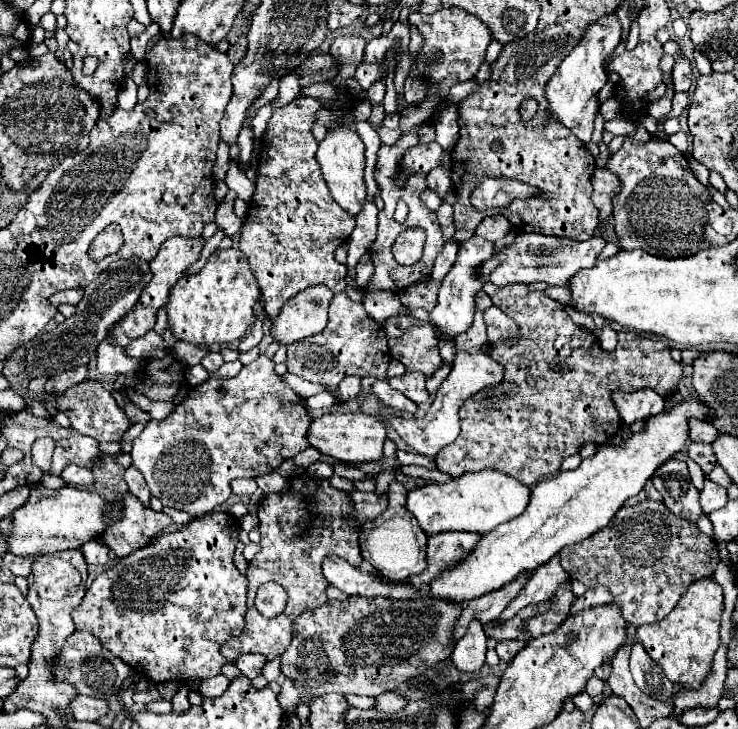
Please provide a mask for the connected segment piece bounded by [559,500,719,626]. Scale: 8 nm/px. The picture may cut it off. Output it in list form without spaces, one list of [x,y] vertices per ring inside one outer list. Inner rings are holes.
[[[643,500],[635,506],[621,506],[613,520],[601,530],[559,552],[561,566],[587,588],[605,586],[623,608],[631,626],[653,624],[669,614],[691,582],[713,576],[719,554],[715,542],[695,522],[679,518],[663,502]]]

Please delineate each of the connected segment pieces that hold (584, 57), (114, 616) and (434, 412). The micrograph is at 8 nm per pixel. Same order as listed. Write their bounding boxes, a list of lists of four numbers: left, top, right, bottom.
[[547,12,621,144],[73,512,247,684],[387,352,505,458]]

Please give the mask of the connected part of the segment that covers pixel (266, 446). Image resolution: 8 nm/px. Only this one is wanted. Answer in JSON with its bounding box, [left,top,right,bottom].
[131,354,311,516]

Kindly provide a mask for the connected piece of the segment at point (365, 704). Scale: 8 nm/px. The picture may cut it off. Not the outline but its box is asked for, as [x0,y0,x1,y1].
[345,694,375,709]

